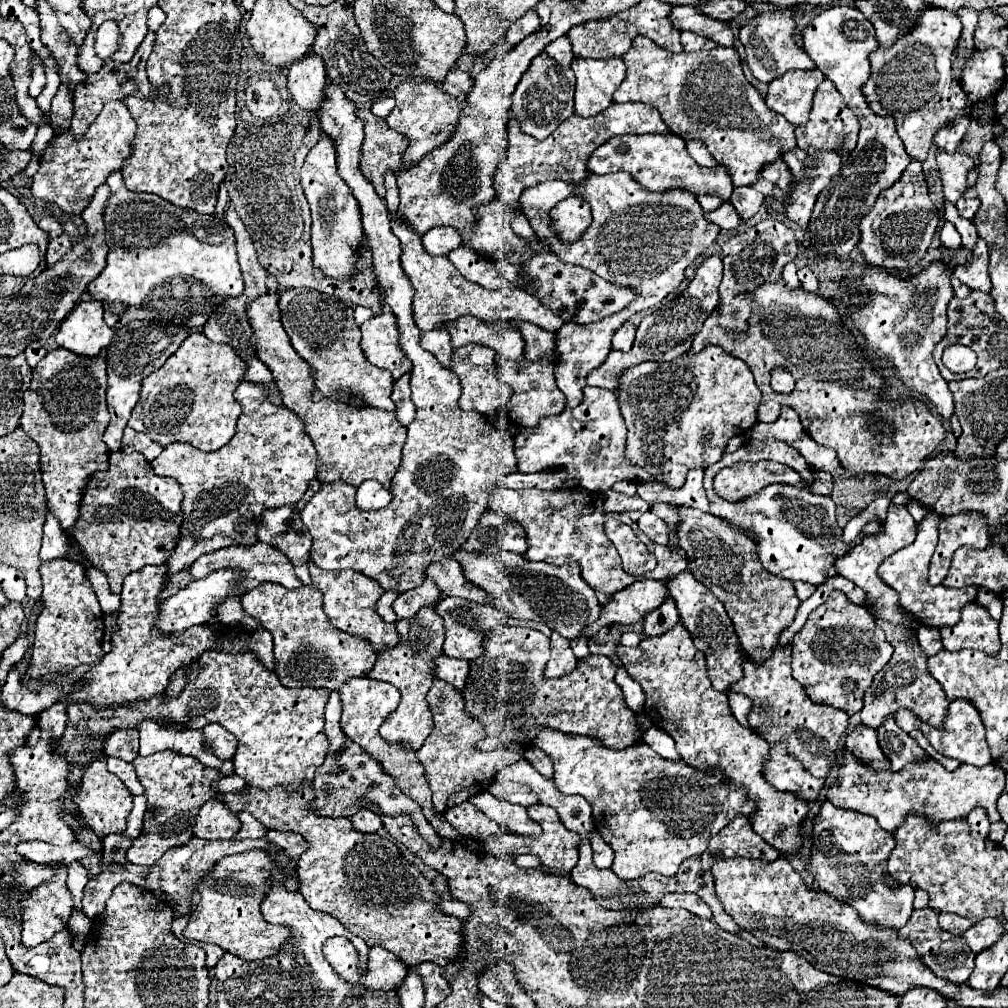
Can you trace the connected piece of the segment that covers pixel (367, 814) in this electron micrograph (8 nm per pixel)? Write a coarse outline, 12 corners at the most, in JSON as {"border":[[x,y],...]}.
{"border":[[361,810],[351,818],[355,830],[377,832],[381,816]]}

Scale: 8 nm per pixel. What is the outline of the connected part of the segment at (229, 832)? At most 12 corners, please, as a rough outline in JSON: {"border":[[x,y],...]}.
{"border":[[221,800],[197,814],[195,836],[231,840],[241,830],[237,814]]}

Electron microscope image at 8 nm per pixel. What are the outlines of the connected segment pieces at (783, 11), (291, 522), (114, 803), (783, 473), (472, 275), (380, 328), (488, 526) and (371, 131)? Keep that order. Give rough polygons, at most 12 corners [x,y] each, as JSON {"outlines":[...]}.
{"outlines":[[[795,6],[739,28],[759,82],[817,68],[795,40]],[[317,478],[301,502],[267,510],[259,540],[293,560],[295,574],[311,584],[311,534],[301,508],[319,492]],[[105,756],[71,788],[79,816],[101,838],[127,828],[133,796]],[[771,460],[737,462],[715,476],[715,492],[737,502],[773,482],[805,484]],[[459,246],[447,258],[471,282],[507,284],[491,258]],[[389,310],[361,324],[361,348],[395,380],[411,370]],[[485,510],[463,544],[465,550],[517,554],[527,552],[519,522],[499,524],[499,514]],[[359,110],[361,174],[385,198],[385,170],[401,170],[407,140]]]}

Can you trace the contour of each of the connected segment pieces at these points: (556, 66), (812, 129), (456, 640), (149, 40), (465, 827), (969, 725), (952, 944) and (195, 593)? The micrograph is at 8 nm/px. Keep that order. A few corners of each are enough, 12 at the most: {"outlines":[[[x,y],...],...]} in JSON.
{"outlines":[[[541,52],[513,92],[521,130],[543,140],[573,114],[575,74]],[[829,78],[815,92],[797,146],[846,156],[859,122]],[[441,598],[443,652],[475,660],[499,624],[531,626],[505,610],[465,598]],[[155,32],[127,64],[105,64],[73,90],[77,138],[105,102],[167,98],[145,74]],[[469,800],[445,820],[465,838],[483,842],[509,832]],[[969,700],[949,704],[941,728],[899,708],[897,726],[921,730],[945,758],[991,762],[985,726]],[[913,910],[899,930],[939,978],[965,984],[975,954],[937,924],[937,910]],[[213,572],[161,602],[155,630],[173,634],[213,616],[237,574]]]}

